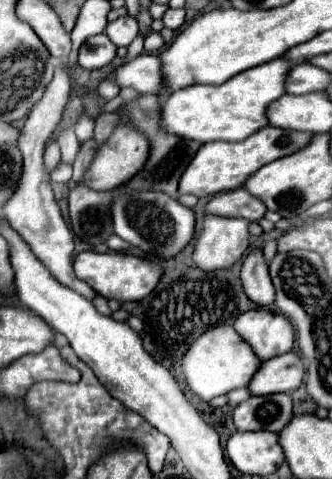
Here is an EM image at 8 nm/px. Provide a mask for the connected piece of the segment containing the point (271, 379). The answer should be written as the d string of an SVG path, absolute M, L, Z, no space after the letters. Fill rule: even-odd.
M287 352L263 362L259 370L253 374L247 388L253 396L291 392L299 388L299 384L303 382L303 376L305 376L305 366L301 358L293 352Z

